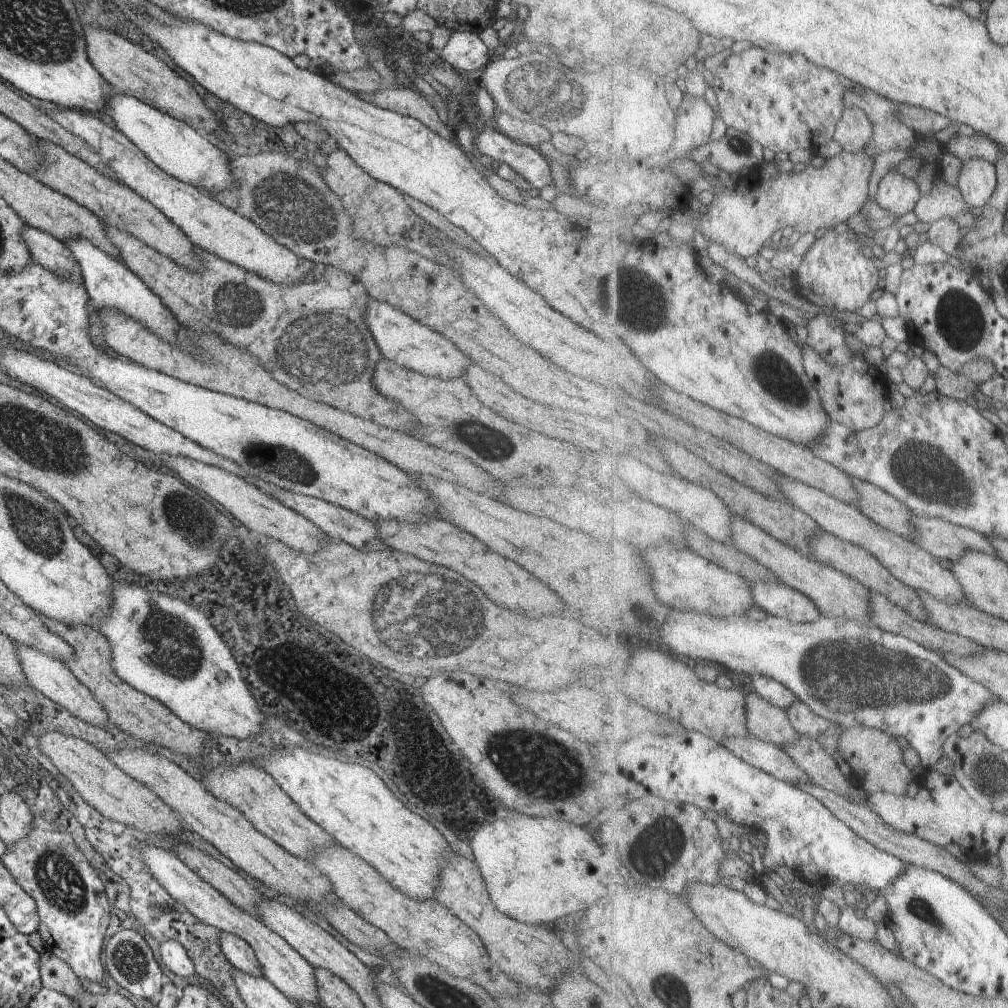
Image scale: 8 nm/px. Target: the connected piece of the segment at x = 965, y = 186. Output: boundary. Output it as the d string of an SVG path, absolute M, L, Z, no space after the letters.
M972 158L965 161L961 180L957 184L974 207L986 208L1001 184L997 163L986 158Z

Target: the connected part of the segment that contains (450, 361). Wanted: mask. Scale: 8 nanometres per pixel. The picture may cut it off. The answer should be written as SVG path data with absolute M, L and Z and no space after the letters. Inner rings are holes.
M374 298L368 299L366 324L383 358L412 372L440 378L440 380L448 380L448 378L452 380L456 376L462 376L462 368L468 364L468 358L460 350L456 350L452 342L448 342L435 330L431 330L425 324L420 324L411 316L396 310L386 302L378 302Z

